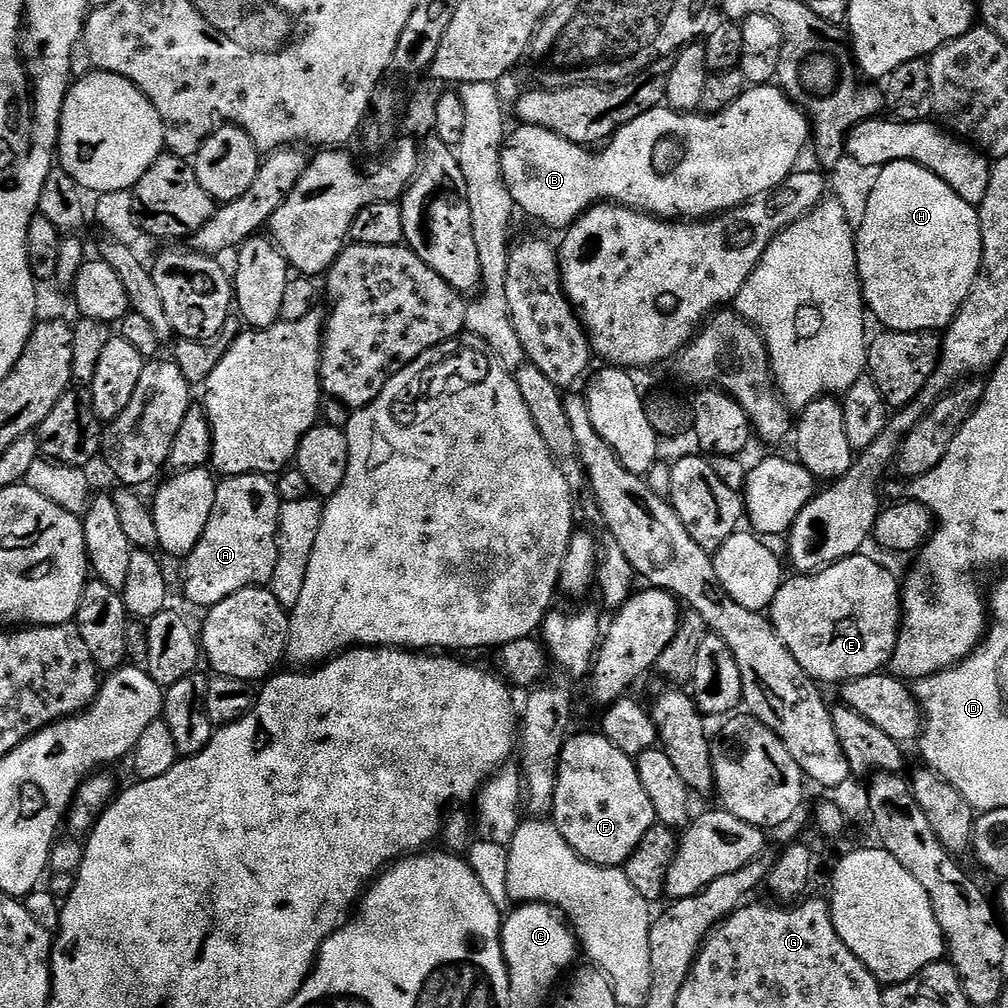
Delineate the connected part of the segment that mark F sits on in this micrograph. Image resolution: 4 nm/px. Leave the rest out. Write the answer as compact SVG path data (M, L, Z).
M584 732L581 736L569 735L568 741L564 743L550 819L562 838L566 838L566 842L582 859L598 866L619 868L630 858L630 854L634 854L646 830L653 828L658 821L654 805L650 803L646 789L642 786L642 778L638 778L635 759L622 754L622 750L618 750L618 746L614 746L614 742L607 740L604 735L593 732Z

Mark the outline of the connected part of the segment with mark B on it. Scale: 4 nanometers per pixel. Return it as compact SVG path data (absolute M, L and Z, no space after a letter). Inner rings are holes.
M761 84L752 86L745 90L733 104L726 110L722 110L713 116L705 116L696 112L675 112L674 109L661 106L634 118L626 126L622 126L603 145L604 152L600 150L589 150L583 144L575 144L558 134L554 134L545 128L520 124L516 129L507 133L504 149L500 152L502 158L502 178L510 190L510 198L515 202L517 209L528 216L533 216L536 220L541 220L548 228L560 228L567 230L588 211L589 208L601 202L615 202L623 204L626 208L634 208L641 212L649 213L657 218L711 218L723 213L730 212L740 204L748 204L752 200L757 200L760 196L766 196L769 192L776 191L780 183L788 177L791 172L797 171L800 155L804 152L804 147L810 144L810 125L808 117L789 96L772 84Z

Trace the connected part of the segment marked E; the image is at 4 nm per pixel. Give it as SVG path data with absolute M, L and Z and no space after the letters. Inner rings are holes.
M857 554L855 556L847 556L845 560L840 560L837 564L832 564L828 568L822 568L819 572L808 574L793 575L793 580L785 579L781 588L773 598L770 607L770 619L772 621L772 629L775 630L776 636L786 646L786 650L790 650L790 654L794 654L794 662L798 662L798 666L802 666L802 670L806 675L811 676L813 680L821 685L836 684L843 685L850 680L857 680L863 676L875 676L881 671L880 668L891 661L896 643L898 642L898 633L900 633L900 618L902 615L902 584L896 576L888 568L883 568L876 560L871 560L865 554Z

